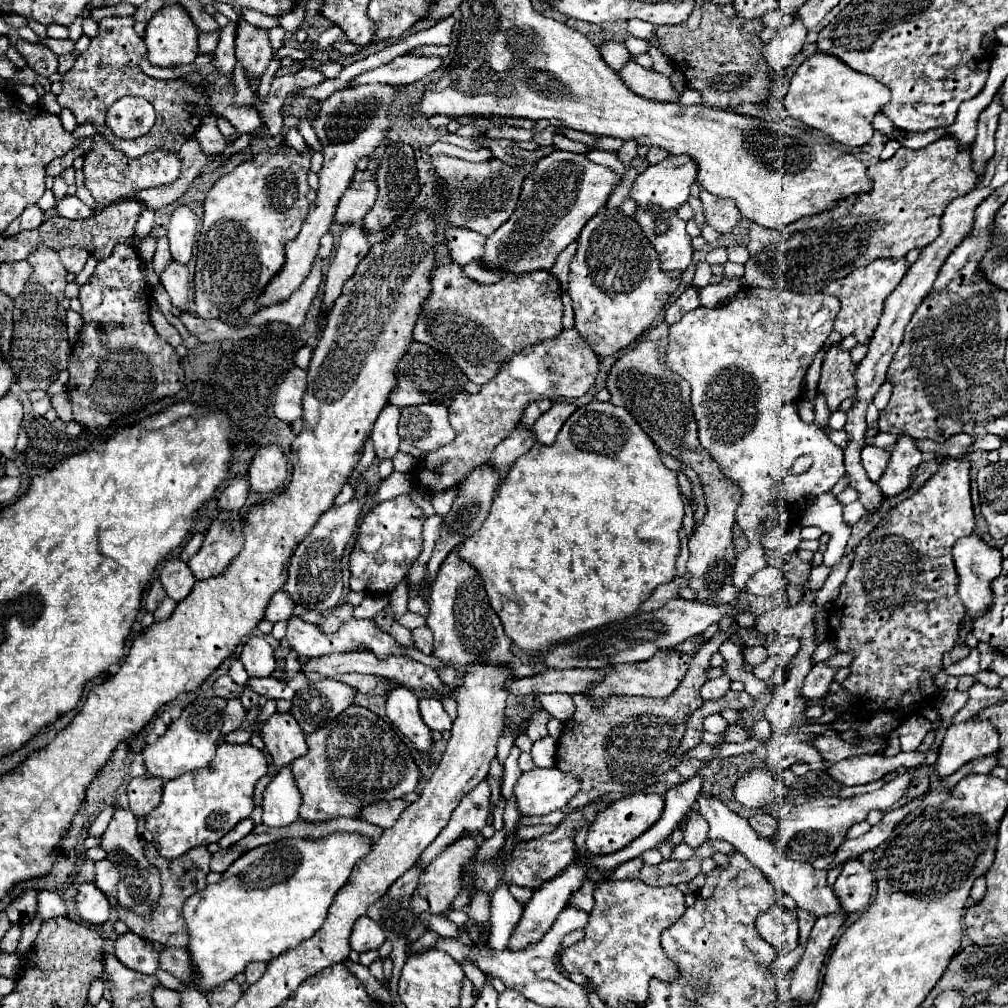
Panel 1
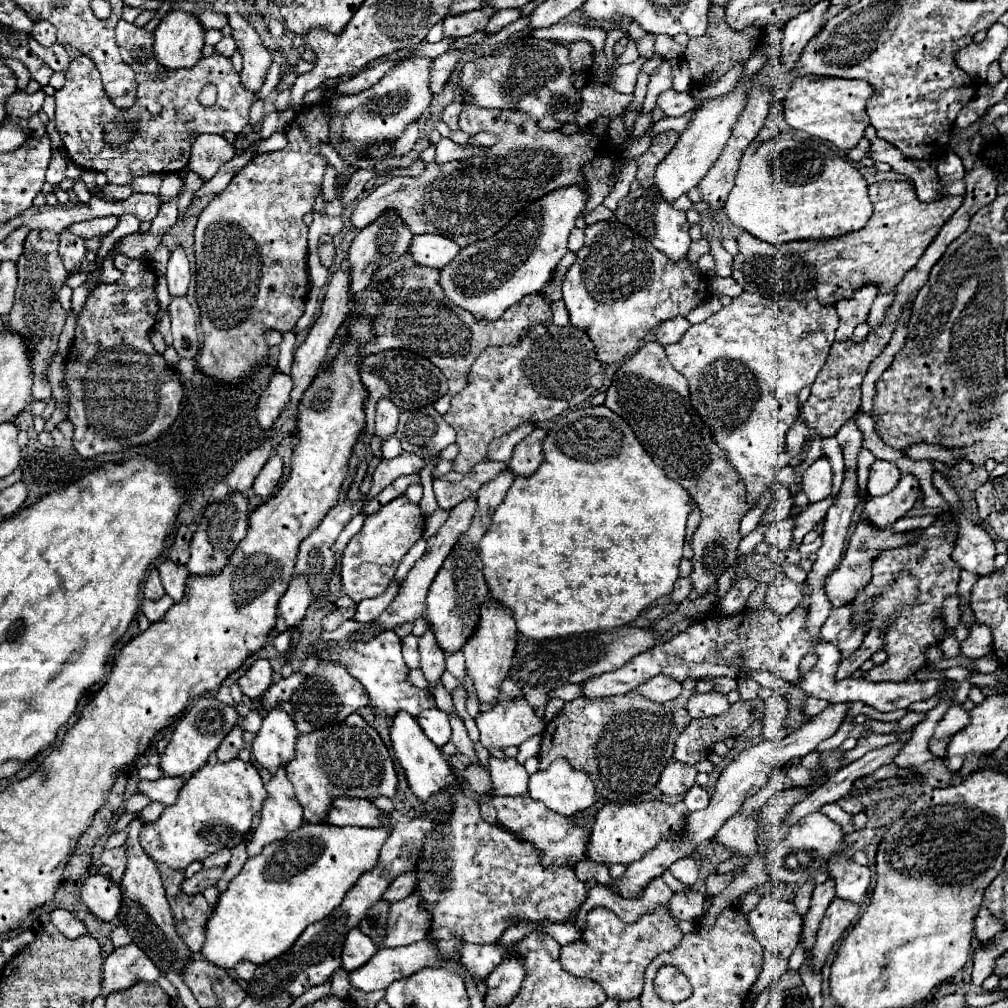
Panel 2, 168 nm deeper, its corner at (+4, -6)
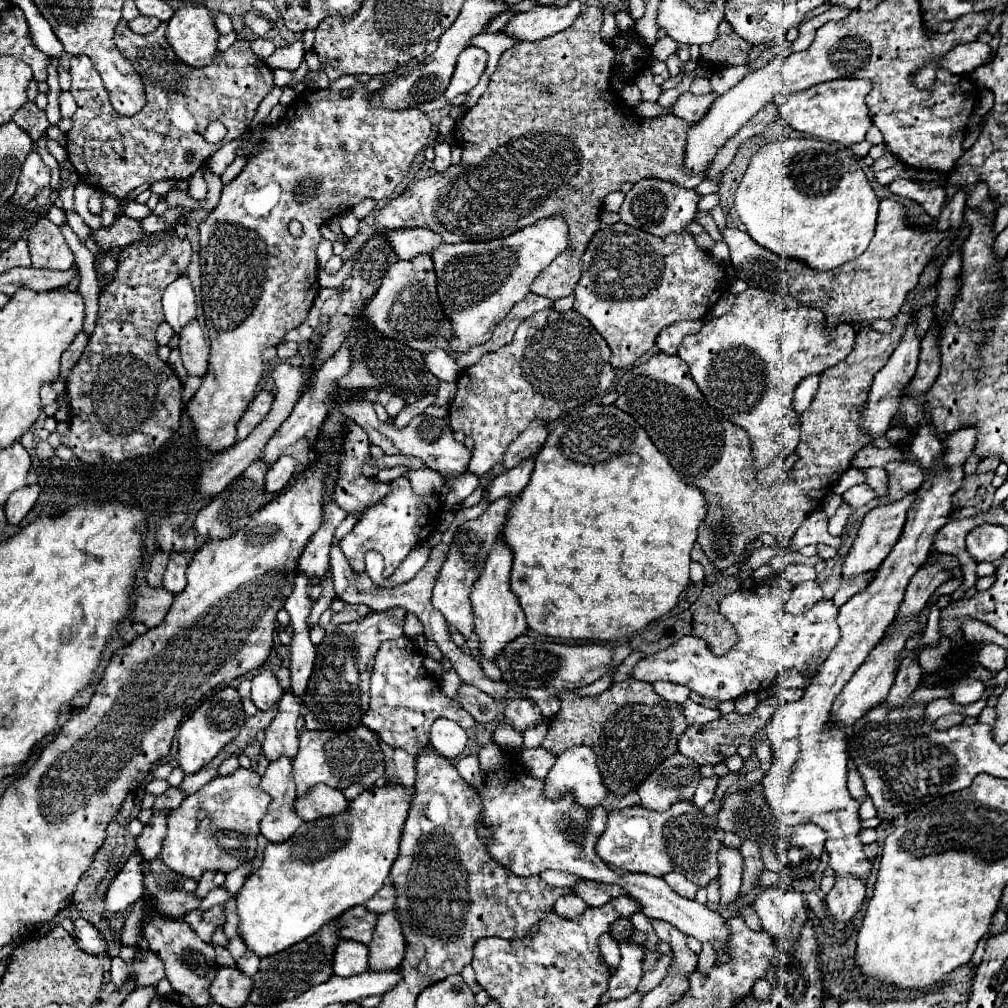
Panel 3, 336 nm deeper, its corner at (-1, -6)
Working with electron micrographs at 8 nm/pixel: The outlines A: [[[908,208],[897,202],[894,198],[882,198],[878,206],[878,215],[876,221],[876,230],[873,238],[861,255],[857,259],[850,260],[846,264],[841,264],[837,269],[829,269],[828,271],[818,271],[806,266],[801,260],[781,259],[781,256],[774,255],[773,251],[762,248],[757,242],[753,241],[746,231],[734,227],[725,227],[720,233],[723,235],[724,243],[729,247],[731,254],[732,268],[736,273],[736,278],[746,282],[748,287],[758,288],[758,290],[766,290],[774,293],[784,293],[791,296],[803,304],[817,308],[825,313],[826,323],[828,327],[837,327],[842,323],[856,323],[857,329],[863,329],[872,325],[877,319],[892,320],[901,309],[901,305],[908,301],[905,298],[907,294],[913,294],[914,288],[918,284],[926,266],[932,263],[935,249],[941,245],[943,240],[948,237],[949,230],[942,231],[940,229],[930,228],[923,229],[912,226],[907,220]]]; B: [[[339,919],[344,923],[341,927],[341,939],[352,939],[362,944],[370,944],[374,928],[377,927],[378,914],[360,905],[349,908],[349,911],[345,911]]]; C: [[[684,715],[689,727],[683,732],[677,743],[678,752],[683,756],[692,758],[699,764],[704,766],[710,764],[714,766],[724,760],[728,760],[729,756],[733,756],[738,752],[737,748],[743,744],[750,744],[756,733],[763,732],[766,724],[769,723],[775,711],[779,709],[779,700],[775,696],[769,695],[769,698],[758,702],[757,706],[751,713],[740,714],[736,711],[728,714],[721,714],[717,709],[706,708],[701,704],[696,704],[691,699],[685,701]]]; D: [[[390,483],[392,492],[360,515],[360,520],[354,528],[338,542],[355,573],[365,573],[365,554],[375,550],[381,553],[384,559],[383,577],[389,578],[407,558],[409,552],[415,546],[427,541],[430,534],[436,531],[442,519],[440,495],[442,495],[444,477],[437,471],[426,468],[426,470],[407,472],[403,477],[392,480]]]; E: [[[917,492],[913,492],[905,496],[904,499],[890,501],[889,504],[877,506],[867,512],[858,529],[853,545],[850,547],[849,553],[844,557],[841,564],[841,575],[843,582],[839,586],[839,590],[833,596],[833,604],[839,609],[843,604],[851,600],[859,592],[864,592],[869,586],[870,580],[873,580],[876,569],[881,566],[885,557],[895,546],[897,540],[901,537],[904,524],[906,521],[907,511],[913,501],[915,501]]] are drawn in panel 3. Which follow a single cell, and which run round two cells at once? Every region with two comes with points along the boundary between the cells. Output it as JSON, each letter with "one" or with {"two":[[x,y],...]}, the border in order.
{"A":"one","B":"one","C":{"two":[[722,715],[707,723],[690,725]]},"D":{"two":[[406,475],[410,487],[416,493],[420,495],[439,495]]},"E":{"two":[[875,571],[870,570],[864,574],[853,575],[843,579]]}}

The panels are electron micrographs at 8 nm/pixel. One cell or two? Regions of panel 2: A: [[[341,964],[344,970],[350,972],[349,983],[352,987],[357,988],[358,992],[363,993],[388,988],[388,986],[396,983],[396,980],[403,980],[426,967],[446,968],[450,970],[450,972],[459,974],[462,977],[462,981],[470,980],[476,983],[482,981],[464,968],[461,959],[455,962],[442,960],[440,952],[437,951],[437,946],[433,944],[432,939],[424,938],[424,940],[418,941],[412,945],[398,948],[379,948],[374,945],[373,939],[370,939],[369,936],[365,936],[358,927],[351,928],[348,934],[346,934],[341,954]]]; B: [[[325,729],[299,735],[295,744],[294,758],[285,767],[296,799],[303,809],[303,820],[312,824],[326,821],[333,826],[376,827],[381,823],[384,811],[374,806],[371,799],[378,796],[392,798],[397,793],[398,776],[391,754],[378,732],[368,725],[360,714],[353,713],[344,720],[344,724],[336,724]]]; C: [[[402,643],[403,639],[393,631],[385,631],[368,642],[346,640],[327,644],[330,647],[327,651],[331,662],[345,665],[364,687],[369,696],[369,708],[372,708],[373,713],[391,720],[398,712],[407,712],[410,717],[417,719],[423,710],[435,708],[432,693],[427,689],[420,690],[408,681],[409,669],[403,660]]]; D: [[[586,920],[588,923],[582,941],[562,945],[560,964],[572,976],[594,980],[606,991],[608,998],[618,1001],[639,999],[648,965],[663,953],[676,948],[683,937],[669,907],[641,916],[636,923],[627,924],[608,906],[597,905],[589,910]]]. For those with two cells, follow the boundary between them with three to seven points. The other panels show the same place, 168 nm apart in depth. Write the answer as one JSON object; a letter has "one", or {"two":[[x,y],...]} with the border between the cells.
{"A":{"two":[[379,948],[367,961],[350,972]]},"B":{"two":[[370,799],[337,796],[331,802],[323,818],[325,820]]},"C":"one","D":"one"}

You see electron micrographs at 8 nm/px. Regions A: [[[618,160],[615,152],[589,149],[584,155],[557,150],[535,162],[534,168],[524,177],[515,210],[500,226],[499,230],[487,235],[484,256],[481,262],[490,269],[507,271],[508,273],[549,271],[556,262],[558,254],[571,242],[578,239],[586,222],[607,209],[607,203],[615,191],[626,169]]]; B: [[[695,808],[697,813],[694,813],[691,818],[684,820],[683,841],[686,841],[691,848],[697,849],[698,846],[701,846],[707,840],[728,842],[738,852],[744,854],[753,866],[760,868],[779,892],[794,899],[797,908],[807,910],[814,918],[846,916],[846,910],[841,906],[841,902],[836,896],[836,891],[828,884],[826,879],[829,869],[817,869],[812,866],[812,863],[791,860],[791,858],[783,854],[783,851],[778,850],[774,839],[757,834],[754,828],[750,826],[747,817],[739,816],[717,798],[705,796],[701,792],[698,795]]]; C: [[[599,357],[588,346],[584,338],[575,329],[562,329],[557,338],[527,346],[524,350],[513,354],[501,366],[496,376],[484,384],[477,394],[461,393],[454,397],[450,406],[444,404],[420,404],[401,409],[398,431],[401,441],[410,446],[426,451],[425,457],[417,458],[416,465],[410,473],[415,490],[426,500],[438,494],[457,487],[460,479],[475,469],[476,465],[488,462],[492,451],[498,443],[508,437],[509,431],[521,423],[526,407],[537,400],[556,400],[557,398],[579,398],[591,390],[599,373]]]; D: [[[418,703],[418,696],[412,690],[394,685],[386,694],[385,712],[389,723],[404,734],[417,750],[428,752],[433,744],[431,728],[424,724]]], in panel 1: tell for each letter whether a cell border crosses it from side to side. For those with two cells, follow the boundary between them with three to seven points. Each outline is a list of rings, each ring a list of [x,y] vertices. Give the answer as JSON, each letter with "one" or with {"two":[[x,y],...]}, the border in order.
{"A":{"two":[[584,155],[591,161],[607,165],[620,180]]},"B":{"two":[[697,811],[707,821],[707,839]]},"C":{"two":[[448,407],[448,421],[455,432],[455,436],[446,445],[427,452]]},"D":"one"}

